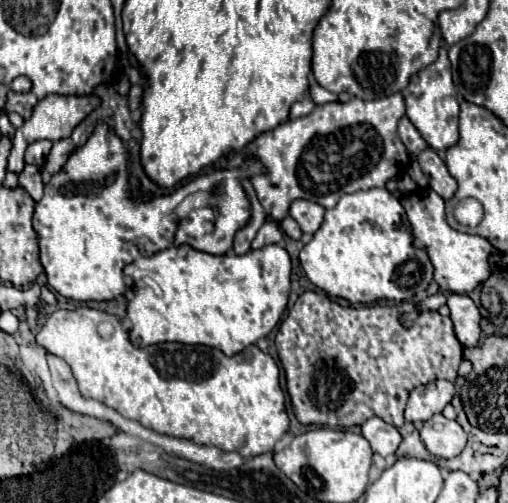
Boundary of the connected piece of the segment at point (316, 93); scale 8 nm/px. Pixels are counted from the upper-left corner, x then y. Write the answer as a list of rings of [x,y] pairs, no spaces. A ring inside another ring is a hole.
[[[312,85],[308,93],[310,93],[310,99],[312,99],[316,105],[320,105],[320,103],[332,103],[332,101],[338,99],[336,93],[330,93],[328,89],[324,89],[324,87],[320,87],[320,85]]]

